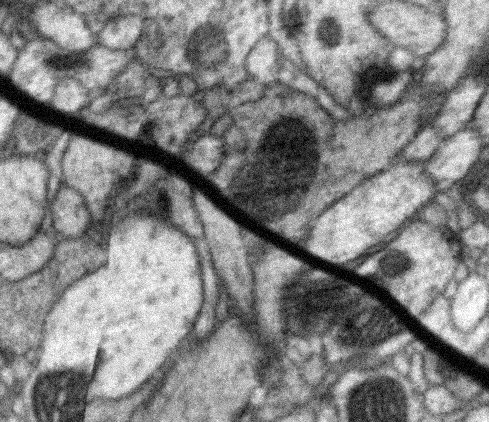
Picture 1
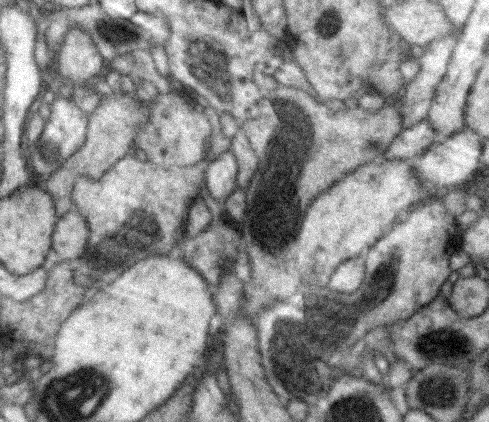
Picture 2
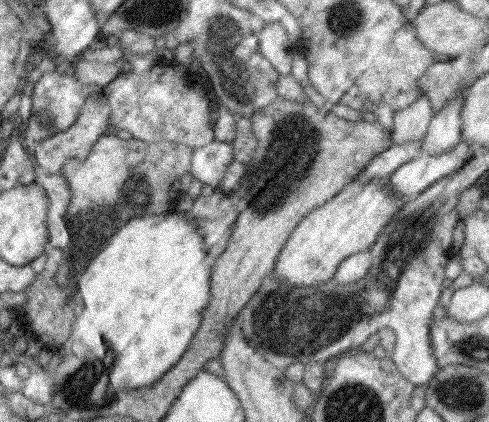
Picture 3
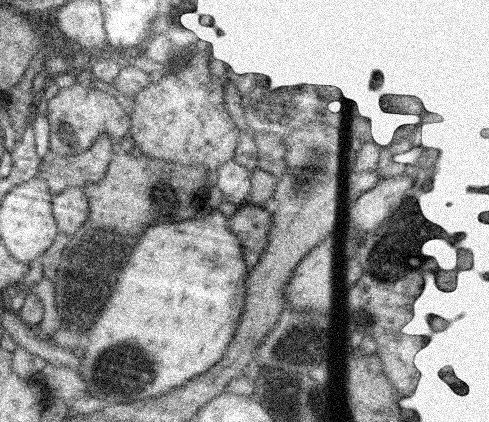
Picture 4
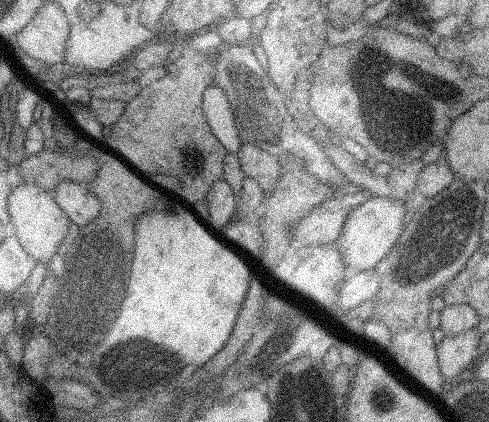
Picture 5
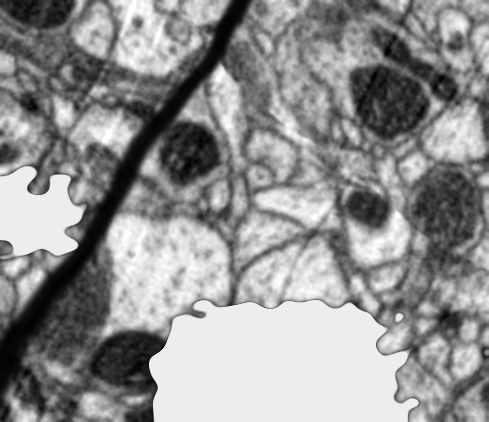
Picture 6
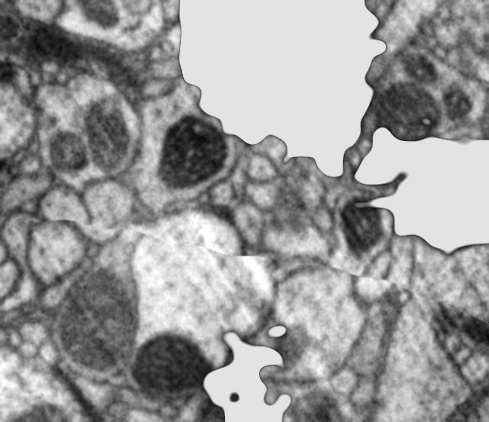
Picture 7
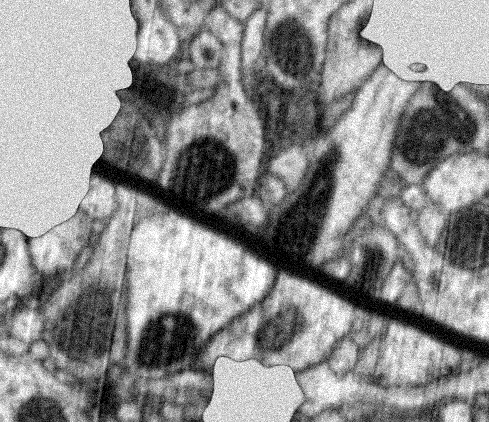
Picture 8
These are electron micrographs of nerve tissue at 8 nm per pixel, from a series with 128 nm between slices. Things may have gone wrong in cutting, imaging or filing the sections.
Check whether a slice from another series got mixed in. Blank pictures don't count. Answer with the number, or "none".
none

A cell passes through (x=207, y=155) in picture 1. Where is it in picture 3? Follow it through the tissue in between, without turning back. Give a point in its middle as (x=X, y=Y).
(x=211, y=163)

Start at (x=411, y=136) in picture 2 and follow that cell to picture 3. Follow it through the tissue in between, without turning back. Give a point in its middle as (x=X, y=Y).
(x=385, y=165)

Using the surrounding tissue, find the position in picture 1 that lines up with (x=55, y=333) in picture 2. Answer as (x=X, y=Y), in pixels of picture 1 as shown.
(x=54, y=322)

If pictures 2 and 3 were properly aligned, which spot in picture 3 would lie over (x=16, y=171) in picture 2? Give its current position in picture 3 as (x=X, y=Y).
(x=10, y=162)

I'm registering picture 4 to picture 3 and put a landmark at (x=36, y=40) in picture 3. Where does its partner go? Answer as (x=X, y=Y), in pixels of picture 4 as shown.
(x=50, y=52)

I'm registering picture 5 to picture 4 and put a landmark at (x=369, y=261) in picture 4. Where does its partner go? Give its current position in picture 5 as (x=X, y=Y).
(x=380, y=271)

